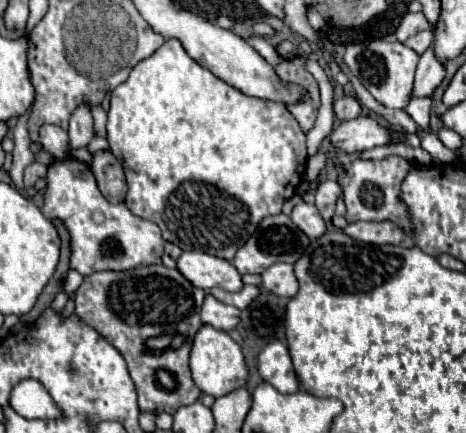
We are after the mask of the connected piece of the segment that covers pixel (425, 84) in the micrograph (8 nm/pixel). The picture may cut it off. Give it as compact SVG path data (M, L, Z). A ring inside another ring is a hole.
M429 46L417 66L415 96L431 96L433 90L443 82L443 78L445 78L445 64L439 62L439 58L433 52L433 46Z

